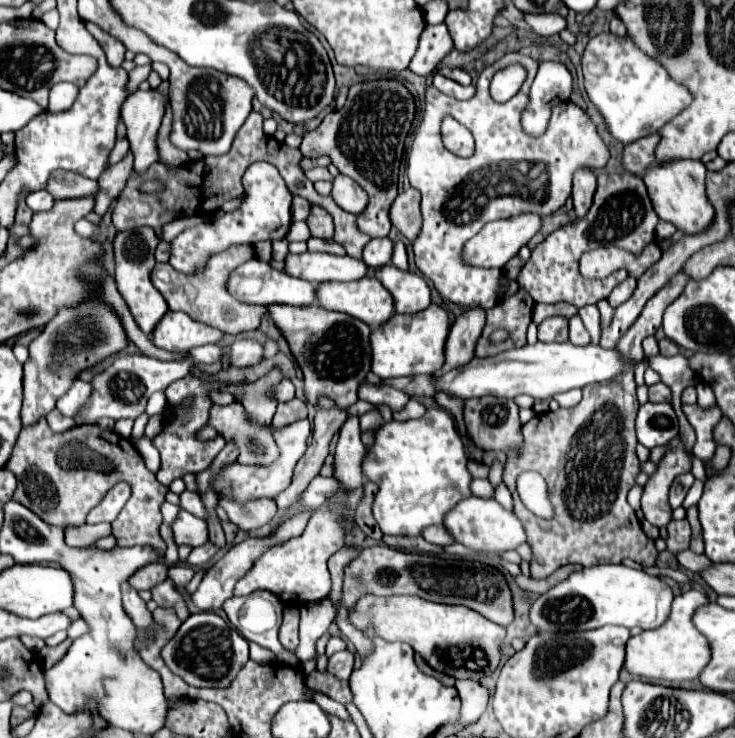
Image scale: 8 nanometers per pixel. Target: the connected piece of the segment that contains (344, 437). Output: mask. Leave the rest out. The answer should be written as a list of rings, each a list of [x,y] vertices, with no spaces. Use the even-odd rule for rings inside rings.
[[[350,416],[342,428],[340,428],[340,440],[334,452],[334,478],[338,484],[346,484],[346,488],[358,488],[358,484],[364,482],[362,478],[362,458],[366,454],[366,448],[360,440],[360,426],[358,418]]]

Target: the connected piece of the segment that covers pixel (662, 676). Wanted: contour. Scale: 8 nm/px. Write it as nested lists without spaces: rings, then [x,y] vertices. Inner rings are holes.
[[[698,590],[684,592],[674,598],[674,604],[670,608],[670,620],[662,624],[662,628],[640,632],[638,636],[632,636],[626,642],[626,662],[624,668],[642,680],[650,682],[686,682],[700,676],[702,668],[710,660],[710,648],[702,634],[692,624],[692,614],[698,606],[706,604],[708,598],[702,596]]]

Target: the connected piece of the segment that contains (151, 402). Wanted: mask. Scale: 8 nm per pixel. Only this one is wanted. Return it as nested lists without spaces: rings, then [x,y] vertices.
[[[162,391],[155,392],[148,399],[145,412],[148,414],[148,416],[161,414],[163,413],[166,404],[167,400],[164,392]]]

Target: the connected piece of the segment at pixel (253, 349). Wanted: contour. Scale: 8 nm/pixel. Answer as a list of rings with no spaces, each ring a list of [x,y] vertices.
[[[238,340],[230,350],[232,366],[250,366],[262,360],[262,346],[254,340]]]

